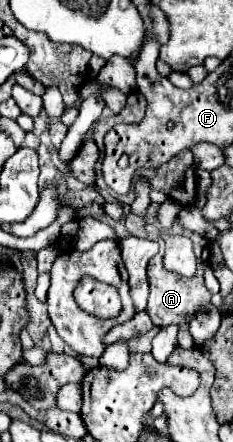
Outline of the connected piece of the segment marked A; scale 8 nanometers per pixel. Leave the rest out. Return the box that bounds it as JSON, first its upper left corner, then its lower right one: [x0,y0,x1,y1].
[146,234,210,328]

